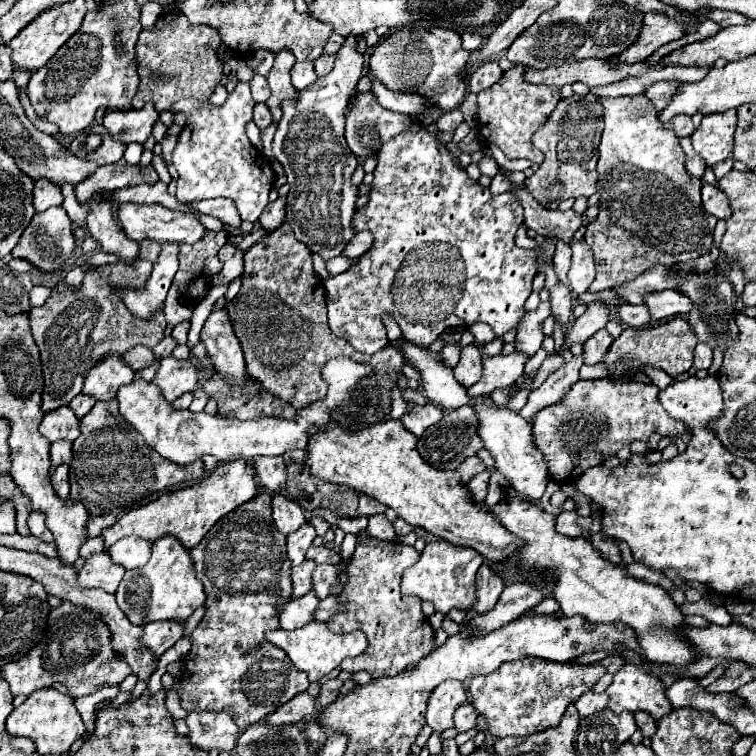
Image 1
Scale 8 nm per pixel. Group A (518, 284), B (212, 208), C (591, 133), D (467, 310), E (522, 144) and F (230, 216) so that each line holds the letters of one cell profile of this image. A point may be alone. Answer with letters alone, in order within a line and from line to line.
A D
B F
C
E

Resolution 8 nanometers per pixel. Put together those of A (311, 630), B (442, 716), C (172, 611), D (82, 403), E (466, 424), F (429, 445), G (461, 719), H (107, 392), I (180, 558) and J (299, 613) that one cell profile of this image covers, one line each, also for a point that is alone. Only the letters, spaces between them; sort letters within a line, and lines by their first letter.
A
B
C I
D
E F
G
H
J

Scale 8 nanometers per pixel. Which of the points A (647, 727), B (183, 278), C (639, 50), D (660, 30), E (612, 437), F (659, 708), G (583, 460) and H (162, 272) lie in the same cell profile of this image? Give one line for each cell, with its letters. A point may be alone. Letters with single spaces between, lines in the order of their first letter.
A
B
C D
E G
F
H

